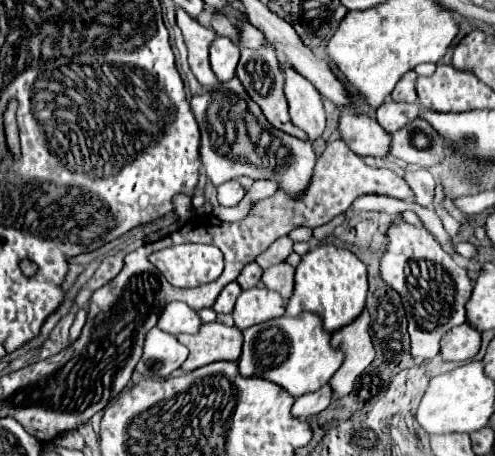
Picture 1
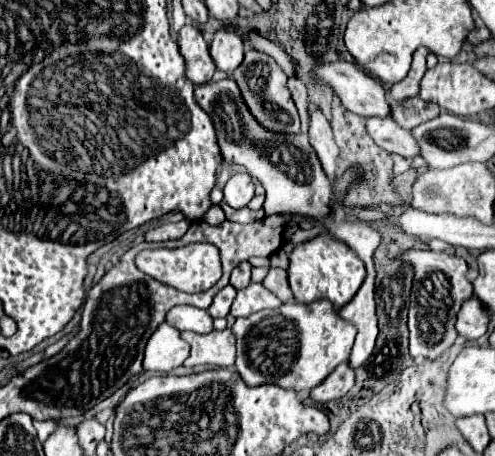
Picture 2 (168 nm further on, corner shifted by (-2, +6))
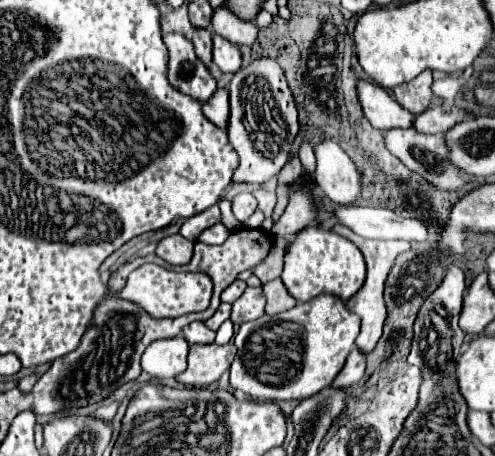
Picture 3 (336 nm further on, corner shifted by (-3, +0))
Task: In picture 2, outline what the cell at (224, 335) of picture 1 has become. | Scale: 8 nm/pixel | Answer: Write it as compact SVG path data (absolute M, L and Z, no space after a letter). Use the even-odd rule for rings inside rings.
M227 328L223 332L213 330L209 334L181 332L181 338L189 342L191 356L183 362L183 366L219 366L233 368L235 362L235 334Z

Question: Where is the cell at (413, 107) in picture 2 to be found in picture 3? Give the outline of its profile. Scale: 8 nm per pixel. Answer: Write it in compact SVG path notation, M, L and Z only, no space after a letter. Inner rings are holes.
M442 104L436 108L428 108L414 118L414 128L424 134L444 134L446 128L464 120L464 110L452 104Z

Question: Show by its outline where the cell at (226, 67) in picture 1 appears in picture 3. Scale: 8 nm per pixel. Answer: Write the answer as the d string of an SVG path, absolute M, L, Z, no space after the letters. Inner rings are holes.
M214 34L214 64L222 72L238 72L242 66L242 52L236 44L230 44L222 36Z

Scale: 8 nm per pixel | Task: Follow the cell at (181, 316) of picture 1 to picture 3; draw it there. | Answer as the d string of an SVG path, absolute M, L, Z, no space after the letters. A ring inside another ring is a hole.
M192 322L182 328L182 336L188 340L188 344L210 344L214 342L216 332L208 330L204 322Z

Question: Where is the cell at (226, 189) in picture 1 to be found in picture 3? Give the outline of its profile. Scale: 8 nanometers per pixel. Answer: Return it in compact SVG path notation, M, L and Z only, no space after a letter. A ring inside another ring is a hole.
M242 192L232 198L232 212L238 222L248 220L254 210L256 210L256 198L250 192Z

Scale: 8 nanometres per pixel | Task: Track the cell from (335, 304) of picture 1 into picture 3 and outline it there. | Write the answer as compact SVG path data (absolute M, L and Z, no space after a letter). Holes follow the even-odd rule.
M310 226L290 242L280 278L298 302L308 302L318 294L332 294L346 302L362 288L366 280L366 264L360 250L350 240L344 240L334 232Z

